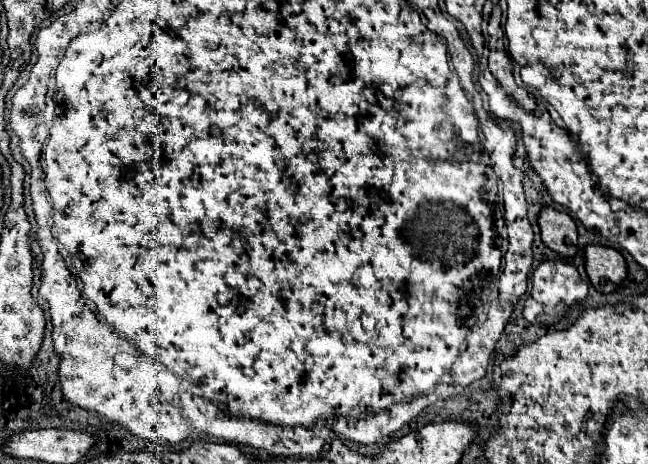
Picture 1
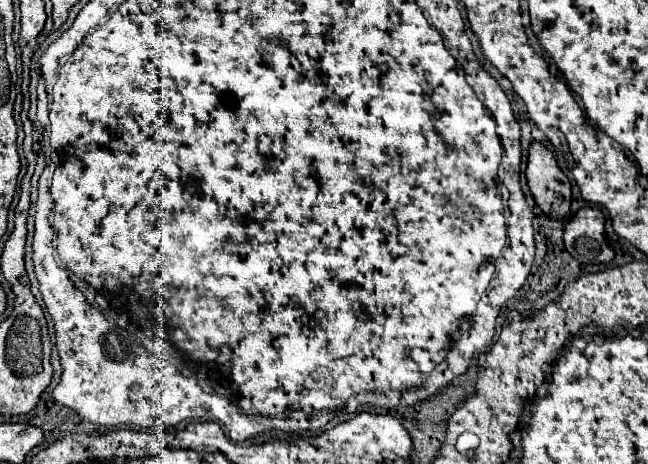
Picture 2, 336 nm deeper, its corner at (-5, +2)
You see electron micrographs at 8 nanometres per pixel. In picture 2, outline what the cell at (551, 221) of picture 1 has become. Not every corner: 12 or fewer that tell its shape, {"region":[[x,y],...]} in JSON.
{"region":[[541,143],[525,175],[549,219],[569,217],[571,183]]}

